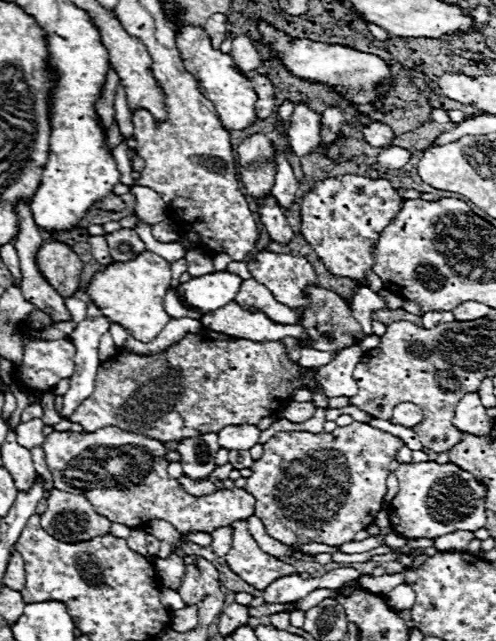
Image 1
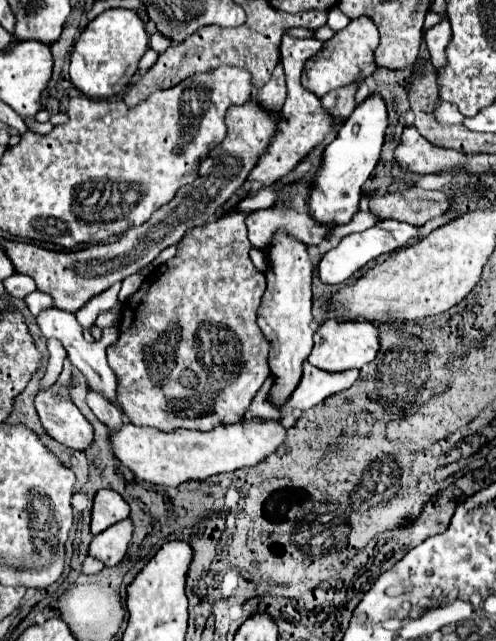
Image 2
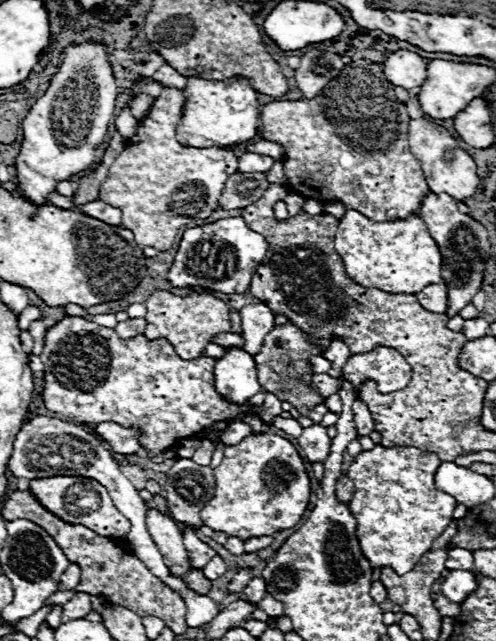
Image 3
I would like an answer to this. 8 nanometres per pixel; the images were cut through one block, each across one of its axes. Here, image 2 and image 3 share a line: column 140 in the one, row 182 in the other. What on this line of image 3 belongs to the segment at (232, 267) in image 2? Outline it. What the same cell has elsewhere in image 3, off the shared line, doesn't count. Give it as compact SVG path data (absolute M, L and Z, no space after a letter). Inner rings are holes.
M366 60L350 62L342 72L312 100L280 100L262 106L260 110L262 138L276 142L284 148L284 166L288 170L288 186L302 198L318 202L338 200L346 210L358 210L364 216L384 220L404 220L420 212L422 198L430 192L420 162L414 158L408 146L408 122L406 106L396 100L392 84L382 74L380 66Z

